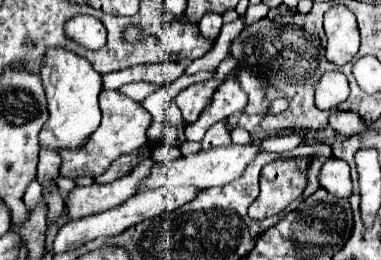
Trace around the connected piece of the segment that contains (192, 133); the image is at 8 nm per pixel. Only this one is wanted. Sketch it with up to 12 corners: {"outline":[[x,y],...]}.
{"outline":[[225,81],[209,109],[185,137],[201,141],[205,131],[241,113],[247,93],[237,81]]}

